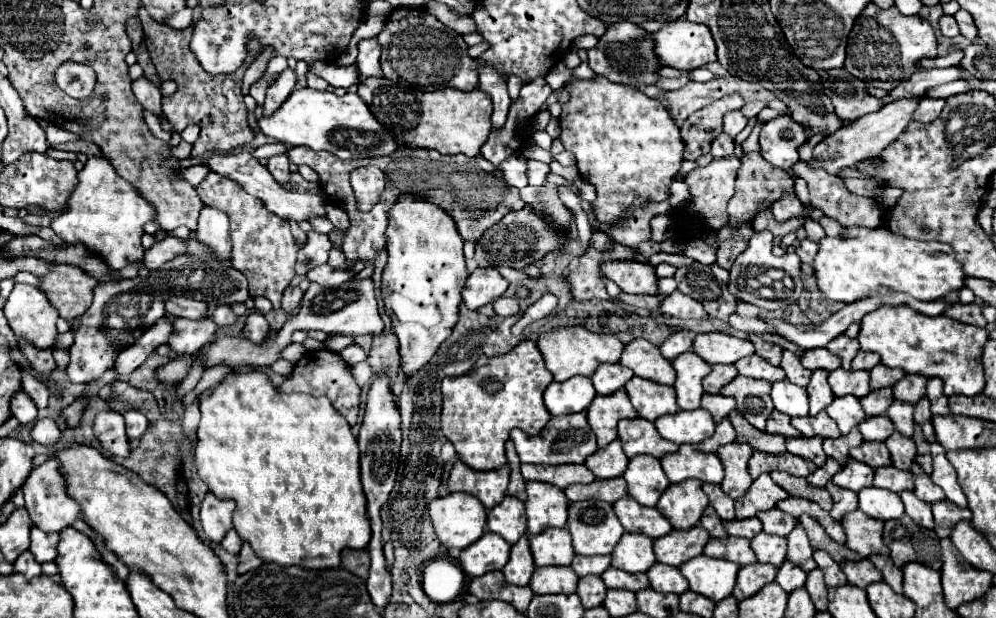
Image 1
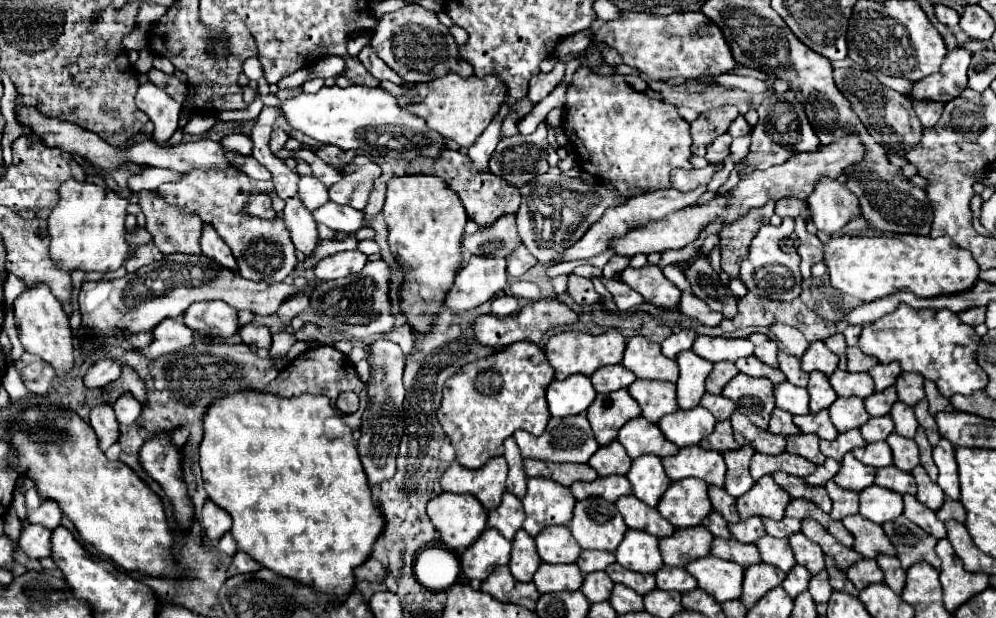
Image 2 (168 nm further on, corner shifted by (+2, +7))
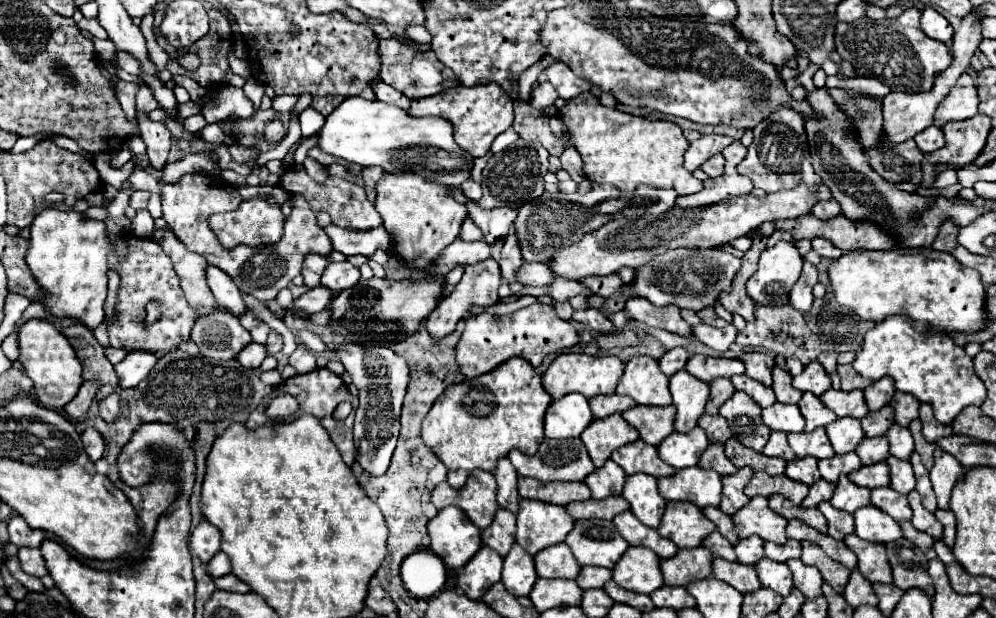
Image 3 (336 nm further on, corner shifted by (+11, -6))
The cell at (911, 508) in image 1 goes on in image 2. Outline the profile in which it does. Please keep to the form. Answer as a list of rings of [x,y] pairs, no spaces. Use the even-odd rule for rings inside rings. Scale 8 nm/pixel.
[[[905,494],[903,496],[905,500],[905,516],[915,522],[917,526],[921,526],[923,530],[927,530],[929,534],[933,534],[935,538],[943,538],[945,536],[945,524],[935,516],[935,512],[923,504],[917,502],[915,496],[911,494]]]

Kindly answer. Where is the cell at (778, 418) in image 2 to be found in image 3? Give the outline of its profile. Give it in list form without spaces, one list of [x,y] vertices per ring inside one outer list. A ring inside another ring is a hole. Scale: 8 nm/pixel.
[[[772,431],[762,453],[768,455],[768,457],[780,457],[784,461],[792,461],[796,457],[794,451],[790,449],[788,441],[786,441],[786,433],[782,433],[782,431]]]

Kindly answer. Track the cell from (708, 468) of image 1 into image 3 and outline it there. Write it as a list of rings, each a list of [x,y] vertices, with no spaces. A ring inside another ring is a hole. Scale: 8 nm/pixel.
[[[700,467],[680,469],[672,477],[658,479],[658,489],[666,501],[690,501],[700,509],[718,505],[722,495],[720,475]]]

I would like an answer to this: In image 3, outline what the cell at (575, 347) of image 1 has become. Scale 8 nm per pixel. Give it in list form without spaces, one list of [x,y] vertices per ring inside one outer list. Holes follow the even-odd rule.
[[[564,353],[554,359],[548,371],[542,377],[544,389],[552,395],[552,399],[562,399],[568,393],[580,393],[586,399],[598,395],[612,395],[616,393],[618,379],[622,377],[624,363],[618,357],[590,357],[584,353]]]

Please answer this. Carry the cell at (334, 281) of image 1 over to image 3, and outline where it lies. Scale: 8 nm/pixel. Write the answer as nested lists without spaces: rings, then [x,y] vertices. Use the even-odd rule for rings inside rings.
[[[344,261],[344,263],[328,263],[320,285],[330,287],[332,291],[344,291],[354,287],[354,283],[358,283],[360,279],[360,269],[354,267],[352,263]]]

